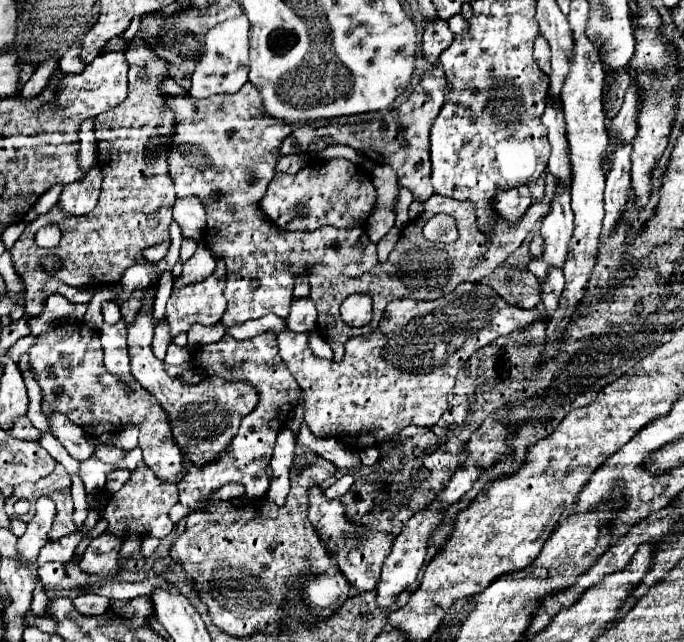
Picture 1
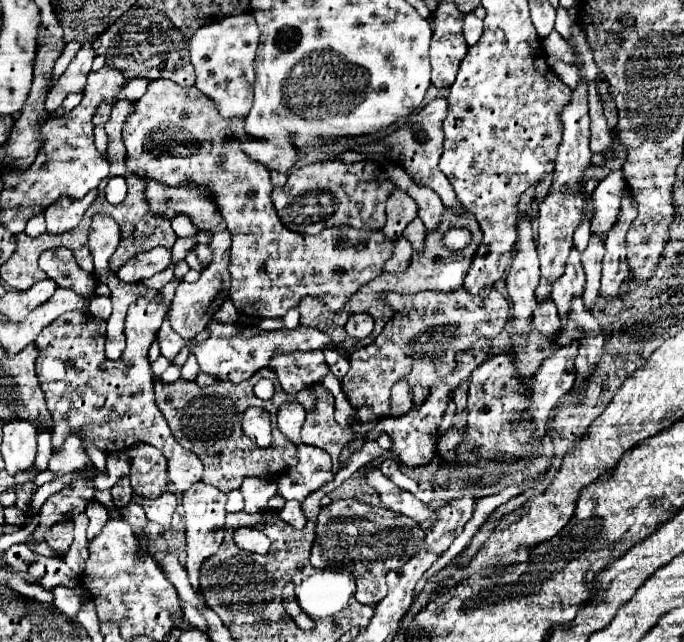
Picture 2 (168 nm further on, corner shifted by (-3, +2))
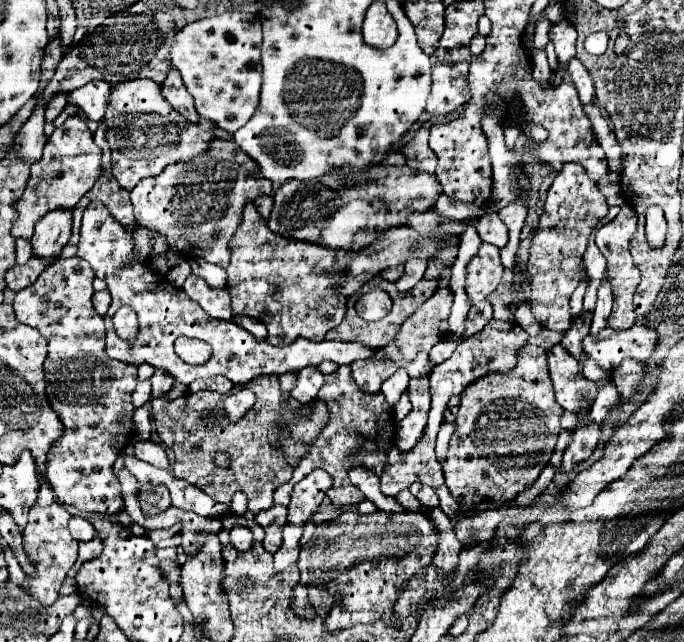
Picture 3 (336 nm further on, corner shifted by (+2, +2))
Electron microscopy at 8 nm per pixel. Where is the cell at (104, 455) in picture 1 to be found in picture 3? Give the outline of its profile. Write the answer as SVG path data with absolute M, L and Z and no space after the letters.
M42 487L38 495L38 503L32 507L28 515L28 525L24 529L24 551L30 563L36 567L36 573L24 581L22 589L28 591L38 603L44 603L46 607L58 599L58 589L66 579L66 573L76 563L78 541L74 541L68 531L68 519L70 519L70 513L62 505L54 503L52 489Z

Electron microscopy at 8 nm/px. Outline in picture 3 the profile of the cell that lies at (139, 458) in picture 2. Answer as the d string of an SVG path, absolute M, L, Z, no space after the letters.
M146 487L140 495L138 495L138 501L142 503L142 511L146 517L152 517L156 513L162 513L170 507L170 495L164 487L158 487L158 489L150 489Z

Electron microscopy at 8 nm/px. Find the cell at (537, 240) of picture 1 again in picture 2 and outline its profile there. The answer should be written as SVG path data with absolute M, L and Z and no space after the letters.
M581 25L571 27L571 37L567 39L573 55L575 55L575 67L579 69L579 83L575 89L571 89L569 103L561 109L561 123L563 123L563 141L559 145L555 171L553 171L553 185L549 189L549 195L539 203L539 237L537 237L537 255L541 263L541 279L535 289L537 299L545 299L551 293L551 283L563 273L563 267L567 263L569 249L573 245L573 231L583 219L583 201L585 201L585 189L581 187L581 173L591 163L591 149L589 149L589 113L587 113L587 85L589 81L597 79L599 69L593 61L593 51L585 39L585 31Z

